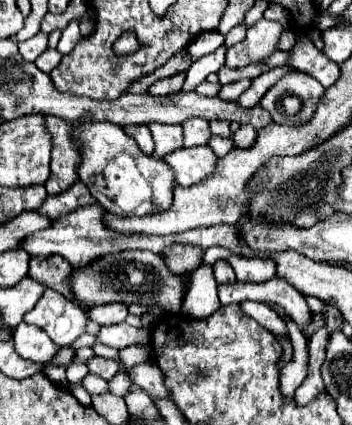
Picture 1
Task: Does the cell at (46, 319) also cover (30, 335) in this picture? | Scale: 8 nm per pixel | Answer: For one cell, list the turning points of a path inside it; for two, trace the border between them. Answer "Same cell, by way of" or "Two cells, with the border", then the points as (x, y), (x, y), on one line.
Two cells, with the border (23, 321), (26, 324), (38, 326), (38, 328), (44, 330), (61, 347)

